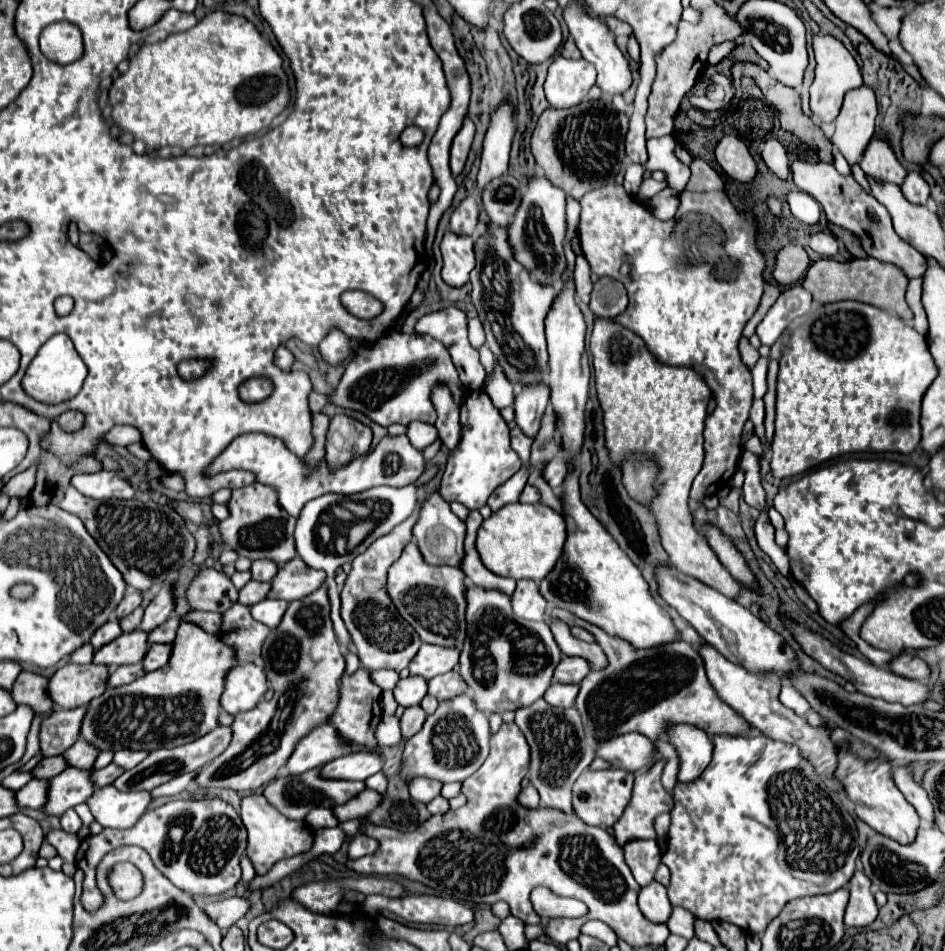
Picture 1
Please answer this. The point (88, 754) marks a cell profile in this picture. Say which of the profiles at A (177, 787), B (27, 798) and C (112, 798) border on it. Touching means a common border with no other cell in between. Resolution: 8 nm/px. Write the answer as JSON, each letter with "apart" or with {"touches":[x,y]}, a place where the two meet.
{"A":"apart","B":"apart","C":"apart"}

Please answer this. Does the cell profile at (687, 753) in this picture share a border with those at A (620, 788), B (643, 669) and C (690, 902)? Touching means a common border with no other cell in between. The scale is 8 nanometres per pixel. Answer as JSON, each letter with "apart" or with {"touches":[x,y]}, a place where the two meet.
{"A":"apart","B":{"touches":[690,725]},"C":{"touches":[706,766]}}

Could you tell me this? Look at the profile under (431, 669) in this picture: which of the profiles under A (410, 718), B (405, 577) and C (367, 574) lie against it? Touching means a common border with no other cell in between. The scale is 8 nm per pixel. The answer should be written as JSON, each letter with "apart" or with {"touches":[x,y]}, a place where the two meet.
{"A":"apart","B":{"touches":[441,645]},"C":{"touches":[414,655]}}

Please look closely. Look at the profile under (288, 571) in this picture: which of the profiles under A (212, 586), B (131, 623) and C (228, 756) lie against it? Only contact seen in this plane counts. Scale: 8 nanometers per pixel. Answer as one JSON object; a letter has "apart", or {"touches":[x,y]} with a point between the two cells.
{"A":"apart","B":"apart","C":{"touches":[307,595]}}

